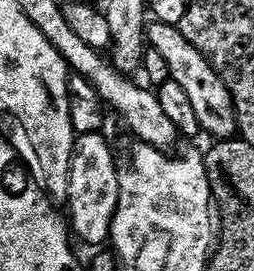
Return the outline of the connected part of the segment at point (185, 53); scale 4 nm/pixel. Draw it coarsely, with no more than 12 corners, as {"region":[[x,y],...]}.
{"region":[[150,20],[148,48],[167,59],[213,139],[237,133],[219,75],[175,25]]}

